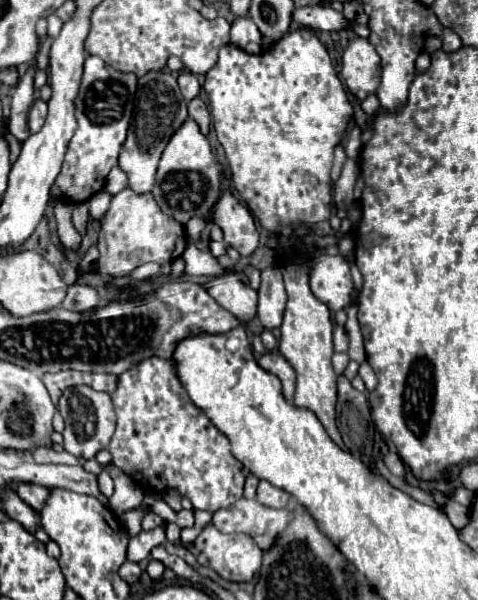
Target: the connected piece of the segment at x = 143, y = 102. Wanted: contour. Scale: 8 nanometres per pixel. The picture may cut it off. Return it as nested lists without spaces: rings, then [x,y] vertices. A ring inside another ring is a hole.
[[[151,71],[139,79],[137,109],[133,125],[127,133],[123,149],[119,153],[119,167],[129,177],[129,189],[135,193],[149,193],[155,183],[157,163],[171,135],[187,121],[187,103],[179,91],[177,75],[171,71]]]

